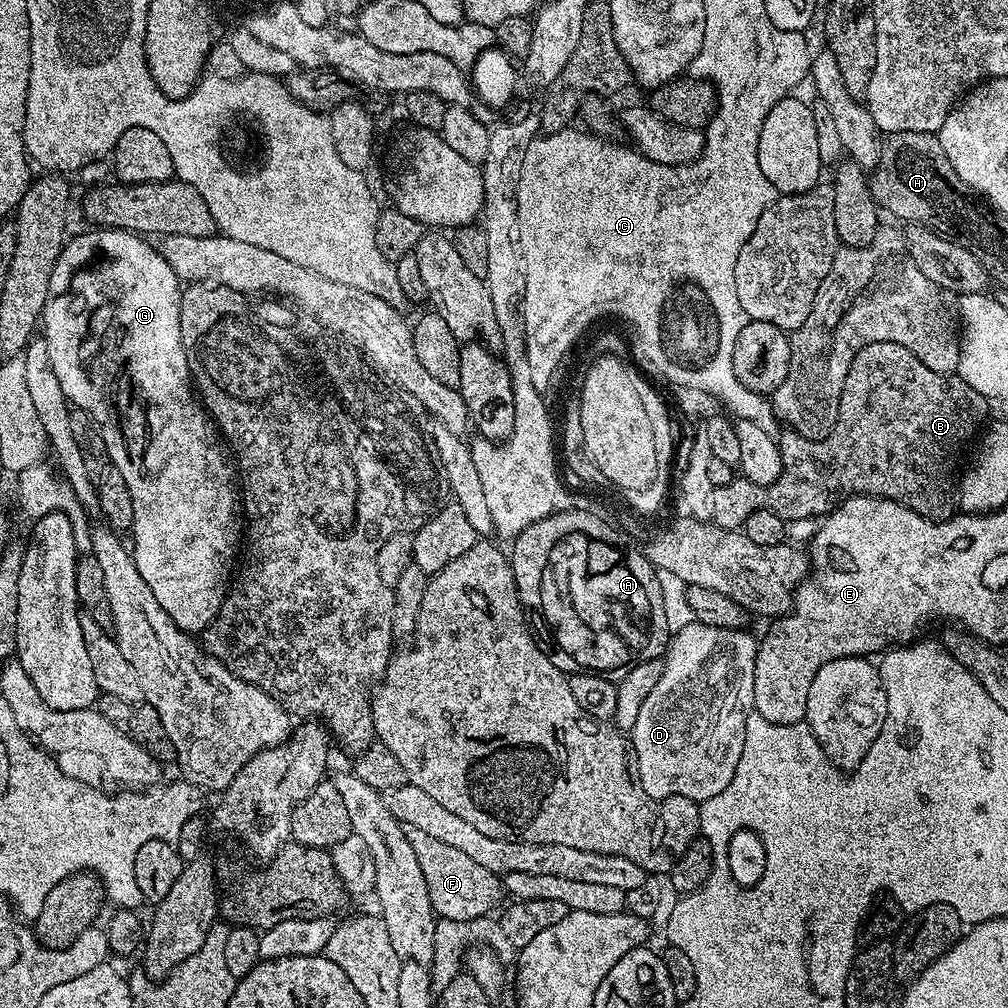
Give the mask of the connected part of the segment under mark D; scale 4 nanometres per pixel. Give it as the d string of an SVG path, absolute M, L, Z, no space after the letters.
M695 622L671 637L663 657L662 678L658 678L658 686L650 690L646 702L642 702L638 722L634 722L630 733L640 785L652 800L681 796L703 802L714 798L714 794L722 794L722 790L730 786L734 770L738 770L738 758L742 758L742 742L746 742L746 718L754 710L754 662L758 640L750 633L743 628L726 630Z

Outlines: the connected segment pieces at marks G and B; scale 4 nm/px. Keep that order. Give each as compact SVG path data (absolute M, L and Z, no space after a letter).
M97 227L95 230L88 231L92 232L82 233L80 240L69 239L65 243L58 262L54 266L54 274L50 274L50 290L42 317L42 338L46 342L47 352L50 354L50 366L54 366L54 375L58 378L58 386L62 386L62 394L66 394L72 408L81 408L100 429L100 437L108 451L109 461L122 473L122 478L126 478L126 487L130 490L130 498L134 498L134 522L130 529L130 537L132 536L130 551L132 561L138 566L138 574L142 578L142 582L146 582L146 586L150 586L154 598L158 598L158 606L162 606L162 610L182 631L189 634L200 634L218 614L224 597L228 594L230 581L234 576L232 563L235 560L237 563L238 553L242 548L242 524L241 521L240 524L236 521L236 512L238 516L238 480L234 475L234 468L230 463L225 441L215 423L210 422L209 417L202 414L201 401L194 398L192 378L186 362L186 350L182 346L182 330L178 322L182 282L174 274L174 270L170 270L164 256L160 255L153 245L152 248L148 245L151 243L145 237L134 232L124 232L121 228Z
M870 342L865 347L862 348L852 359L852 365L848 370L848 374L845 380L845 386L842 390L841 398L840 398L840 416L836 419L836 424L833 426L833 430L829 435L825 438L825 440L807 440L805 436L799 436L797 432L791 430L784 430L784 433L779 433L778 443L780 446L780 457L782 458L782 462L784 463L784 468L780 472L780 476L776 479L773 484L755 484L754 482L750 482L749 480L745 480L743 478L733 478L732 481L729 482L728 485L724 485L721 488L713 488L712 493L710 494L710 520L711 523L716 524L719 528L731 528L733 530L743 529L744 523L746 522L746 518L750 518L750 514L754 514L754 510L774 510L777 514L779 514L785 522L792 522L792 520L808 520L811 516L820 516L819 518L827 517L829 514L836 511L836 508L843 500L848 499L850 496L879 496L885 500L893 500L894 502L898 502L902 506L906 506L910 510L914 510L918 515L925 516L927 520L951 520L954 513L957 511L958 503L957 503L957 493L954 491L954 478L952 482L952 475L957 475L958 468L956 470L956 455L960 452L960 447L963 446L964 443L967 442L968 439L971 438L972 435L975 437L977 435L978 429L976 427L983 425L985 423L984 415L987 414L988 408L990 408L990 402L985 398L982 394L978 394L978 390L974 390L974 386L966 386L966 382L960 379L959 375L956 374L945 374L942 372L935 372L934 370L930 370L930 366L926 366L918 357L912 353L910 350L906 350L906 346L902 346L898 342Z

